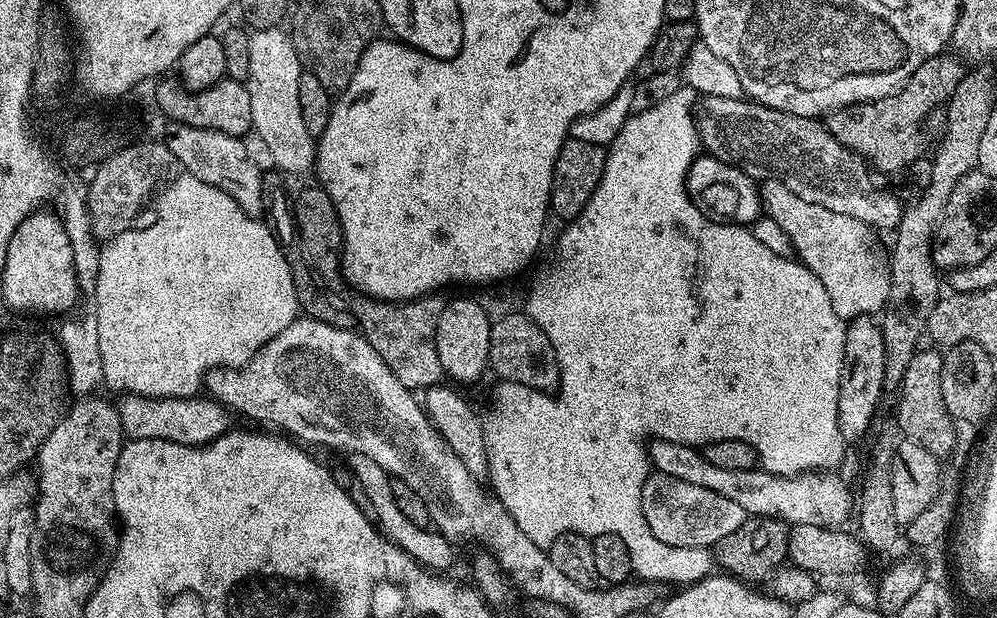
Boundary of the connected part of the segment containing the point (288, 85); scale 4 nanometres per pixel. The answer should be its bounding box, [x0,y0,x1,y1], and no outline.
[246,27,316,172]

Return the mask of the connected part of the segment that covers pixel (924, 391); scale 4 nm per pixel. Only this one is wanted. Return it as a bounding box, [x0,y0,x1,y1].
[896,346,956,462]

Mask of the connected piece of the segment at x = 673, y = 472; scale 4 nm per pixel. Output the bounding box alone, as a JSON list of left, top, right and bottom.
[647,439,854,529]

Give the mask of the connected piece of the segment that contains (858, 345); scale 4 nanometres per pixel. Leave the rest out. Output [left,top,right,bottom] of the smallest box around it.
[838,316,886,442]

